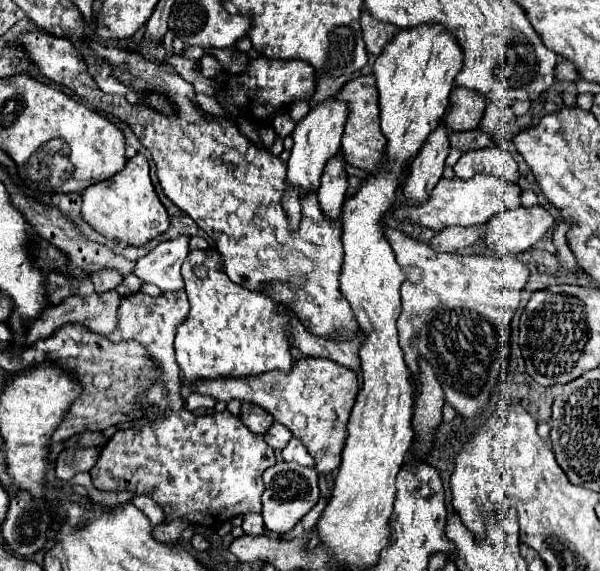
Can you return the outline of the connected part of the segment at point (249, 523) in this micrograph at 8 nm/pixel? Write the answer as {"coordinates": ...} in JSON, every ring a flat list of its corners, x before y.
{"coordinates":[[257,512,243,516,243,526,241,528,245,530,245,534,263,534,263,530,265,530,263,516,257,514]]}

